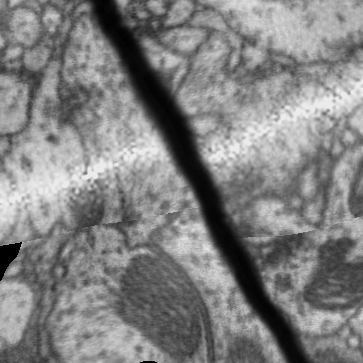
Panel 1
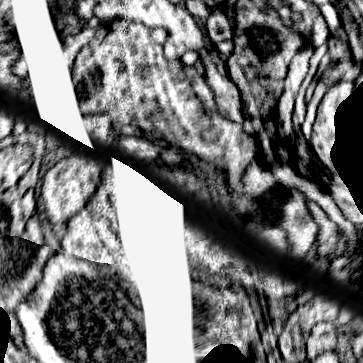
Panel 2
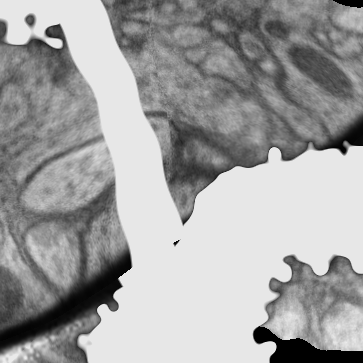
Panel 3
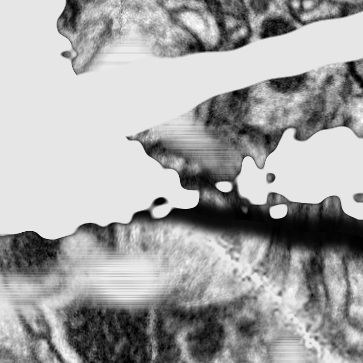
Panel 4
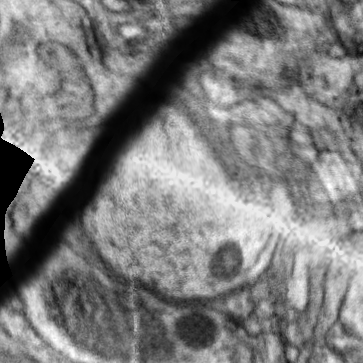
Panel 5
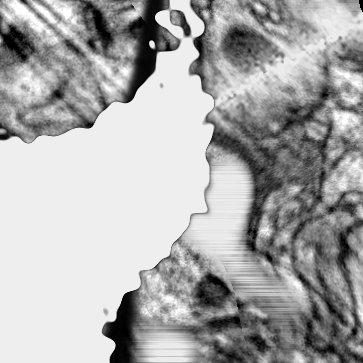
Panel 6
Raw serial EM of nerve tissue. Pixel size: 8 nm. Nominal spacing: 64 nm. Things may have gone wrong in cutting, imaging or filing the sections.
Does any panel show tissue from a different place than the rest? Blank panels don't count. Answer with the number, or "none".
1

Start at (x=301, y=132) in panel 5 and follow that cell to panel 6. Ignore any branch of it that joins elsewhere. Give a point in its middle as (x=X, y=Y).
(x=335, y=149)

